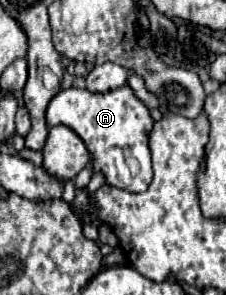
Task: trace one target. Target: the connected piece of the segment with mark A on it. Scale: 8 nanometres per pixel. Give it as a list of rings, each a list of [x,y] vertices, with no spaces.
[[[129,85],[109,93],[89,93],[79,87],[63,89],[47,107],[47,125],[65,125],[73,129],[91,153],[93,173],[103,173],[107,185],[131,193],[143,193],[149,187],[153,169],[147,143],[153,129],[153,119],[147,105],[141,105],[141,101],[133,97],[133,89],[129,89]]]

